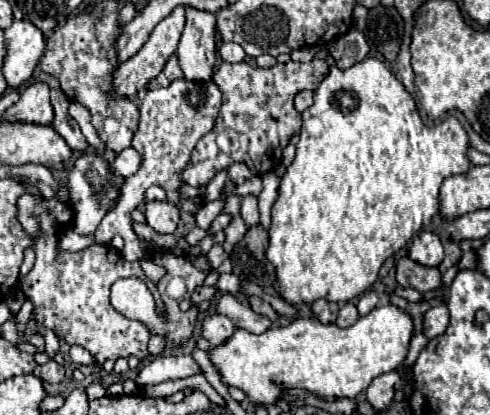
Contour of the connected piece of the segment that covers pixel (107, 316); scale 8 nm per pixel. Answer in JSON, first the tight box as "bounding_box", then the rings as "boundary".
{"bounding_box":[17,181,151,365],"boundary":[[[59,181],[57,193],[51,199],[45,199],[41,195],[31,195],[31,193],[21,195],[17,199],[17,221],[33,237],[33,251],[37,255],[33,269],[21,277],[21,289],[23,289],[25,297],[33,303],[33,319],[39,325],[51,329],[57,337],[61,337],[69,345],[77,343],[77,345],[85,347],[87,351],[91,351],[91,355],[95,357],[95,361],[99,365],[103,365],[103,361],[107,361],[107,359],[111,359],[111,361],[115,361],[119,357],[127,359],[129,355],[145,359],[149,355],[147,353],[147,341],[149,341],[151,333],[147,331],[147,327],[141,321],[133,321],[133,319],[123,317],[109,303],[109,289],[119,277],[143,277],[143,281],[149,283],[139,261],[125,261],[125,257],[117,249],[113,249],[111,245],[97,245],[95,243],[87,249],[73,251],[73,253],[59,249],[61,235],[73,223],[73,211],[69,205],[69,189],[61,181]]]}

